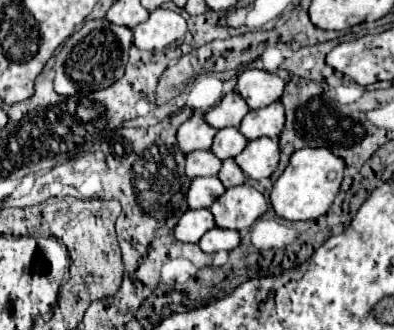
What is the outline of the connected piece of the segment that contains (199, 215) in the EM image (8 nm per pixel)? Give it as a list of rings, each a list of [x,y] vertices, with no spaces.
[[[187,210],[175,226],[175,238],[181,242],[199,242],[211,228],[215,228],[215,218],[209,210]]]

